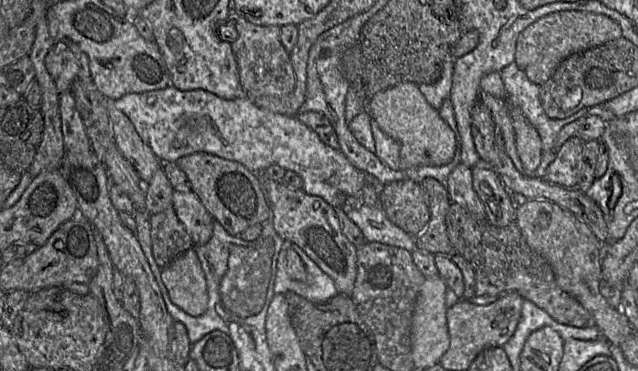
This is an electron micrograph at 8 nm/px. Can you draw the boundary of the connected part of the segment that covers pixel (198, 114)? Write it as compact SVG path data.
M174 86L143 93L130 93L115 101L115 106L132 122L143 142L148 145L162 163L175 163L194 153L208 153L244 165L253 173L262 173L272 165L297 173L303 180L302 190L323 198L336 207L338 193L348 197L360 196L366 185L365 173L357 169L341 152L325 144L318 134L296 116L286 116L255 105L243 95L226 100L205 90L182 91Z

